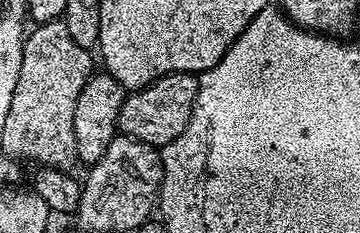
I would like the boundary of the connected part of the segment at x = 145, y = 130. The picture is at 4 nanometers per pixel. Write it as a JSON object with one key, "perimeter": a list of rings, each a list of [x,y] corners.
{"perimeter":[[[175,71],[154,80],[147,87],[133,90],[122,105],[119,134],[128,135],[157,149],[165,147],[186,129],[192,116],[194,101],[198,97],[199,84],[200,80],[193,72]]]}

